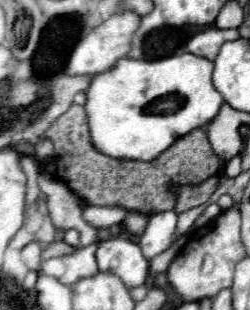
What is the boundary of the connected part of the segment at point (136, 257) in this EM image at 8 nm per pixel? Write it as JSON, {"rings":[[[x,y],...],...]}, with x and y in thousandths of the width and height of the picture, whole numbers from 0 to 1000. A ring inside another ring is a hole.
{"rings":[[[500,761],[404,774],[380,813],[404,877],[444,877],[492,903],[508,929],[572,923],[596,884],[596,845],[564,800]]]}

